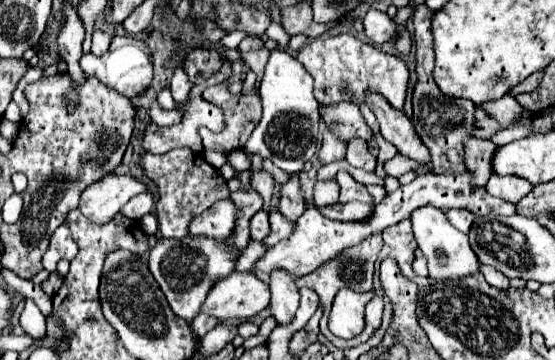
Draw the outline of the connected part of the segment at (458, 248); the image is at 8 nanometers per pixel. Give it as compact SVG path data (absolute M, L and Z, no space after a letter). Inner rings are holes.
M425 206L421 210L415 210L413 218L409 220L413 226L415 240L427 258L431 278L461 278L461 276L467 276L479 270L479 260L467 242L467 234L453 228L445 212L437 210L435 206Z

